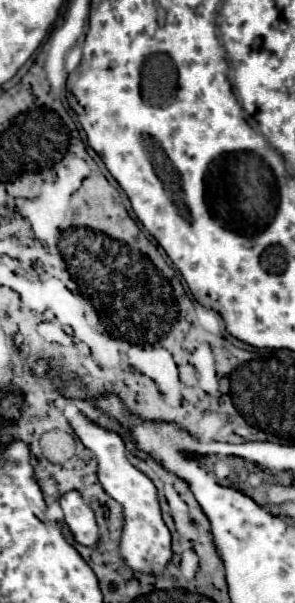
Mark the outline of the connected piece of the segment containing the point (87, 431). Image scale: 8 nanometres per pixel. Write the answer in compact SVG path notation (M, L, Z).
M68 405L66 415L78 441L96 455L100 465L98 475L104 491L124 507L124 529L120 539L122 557L134 571L160 575L172 557L172 549L170 549L170 531L164 525L158 507L157 489L146 475L134 469L134 465L130 465L130 461L124 455L124 441L118 433L96 425L72 405Z

